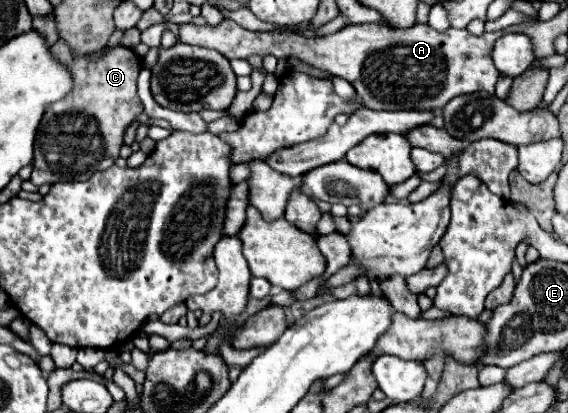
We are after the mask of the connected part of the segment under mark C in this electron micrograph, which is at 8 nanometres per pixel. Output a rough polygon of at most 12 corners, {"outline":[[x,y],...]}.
{"outline":[[130,48],[52,56],[74,84],[44,110],[36,186],[108,170],[142,112]]}

